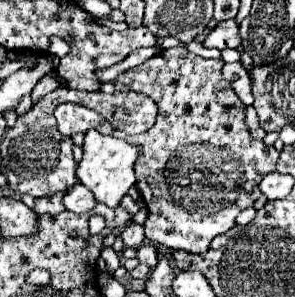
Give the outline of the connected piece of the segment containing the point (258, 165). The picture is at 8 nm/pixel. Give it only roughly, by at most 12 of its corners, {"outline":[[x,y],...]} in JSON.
{"outline":[[160,50],[102,92],[134,90],[158,122],[142,146],[146,238],[204,254],[262,192],[278,150],[250,136],[222,60]]}

